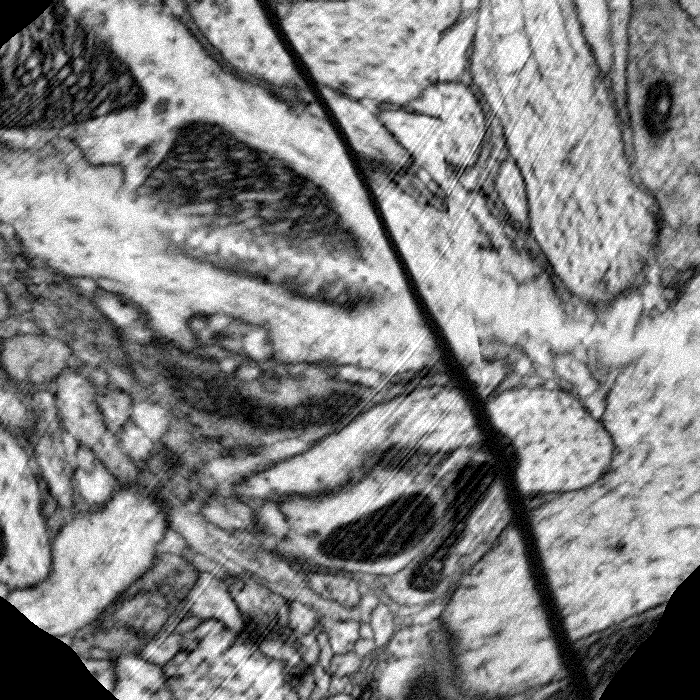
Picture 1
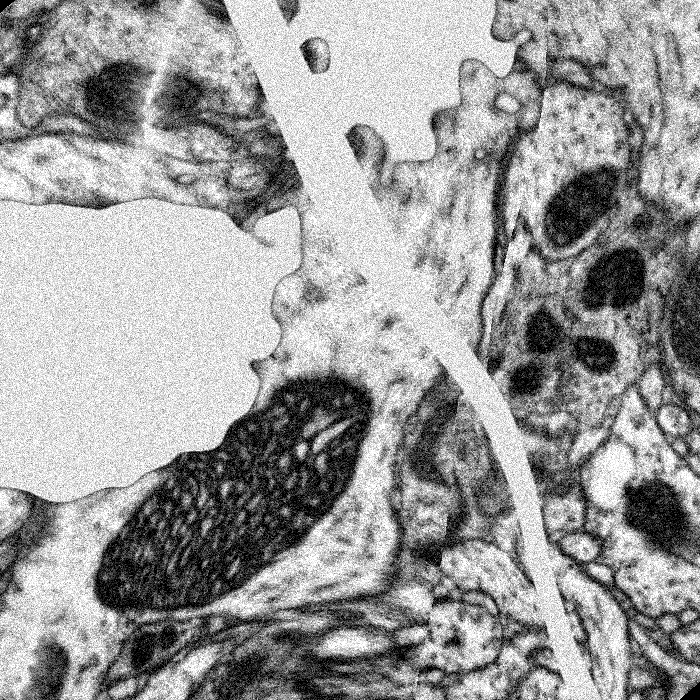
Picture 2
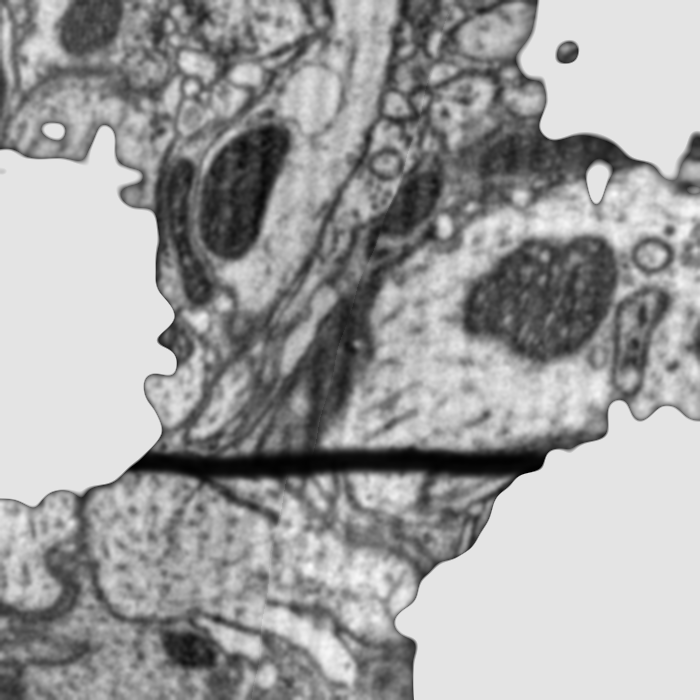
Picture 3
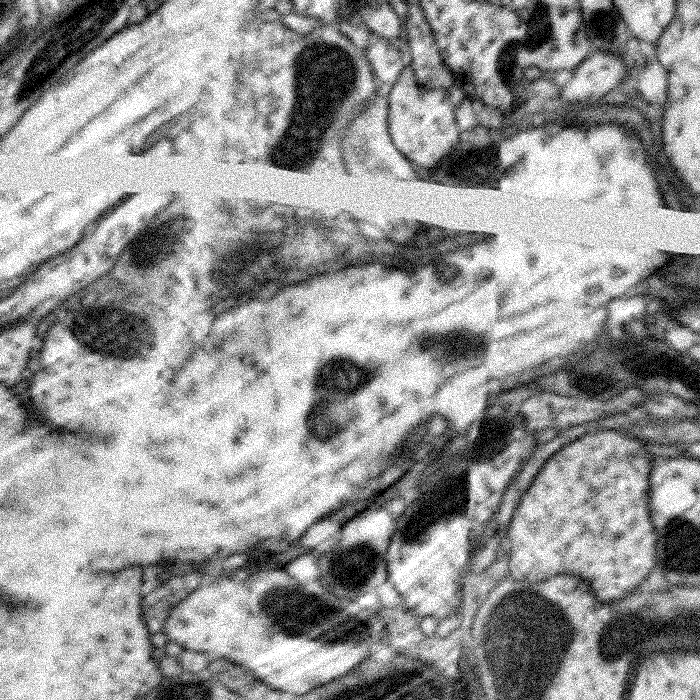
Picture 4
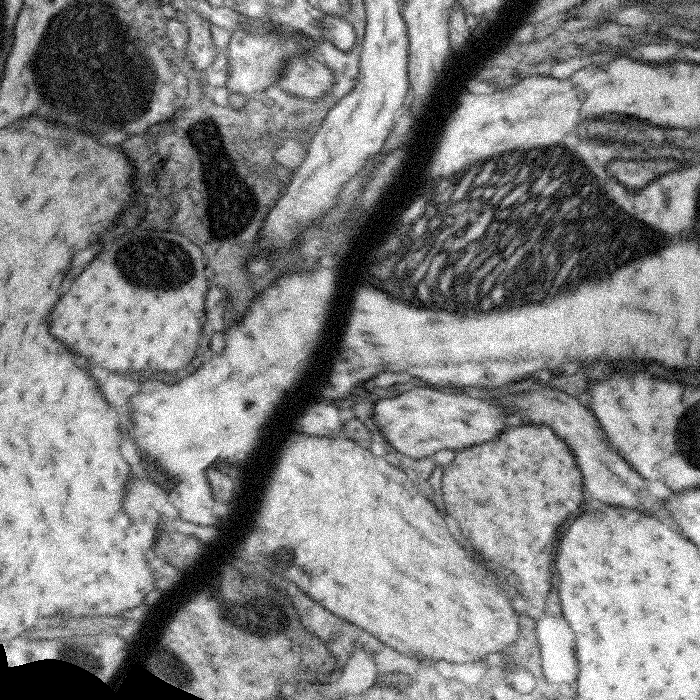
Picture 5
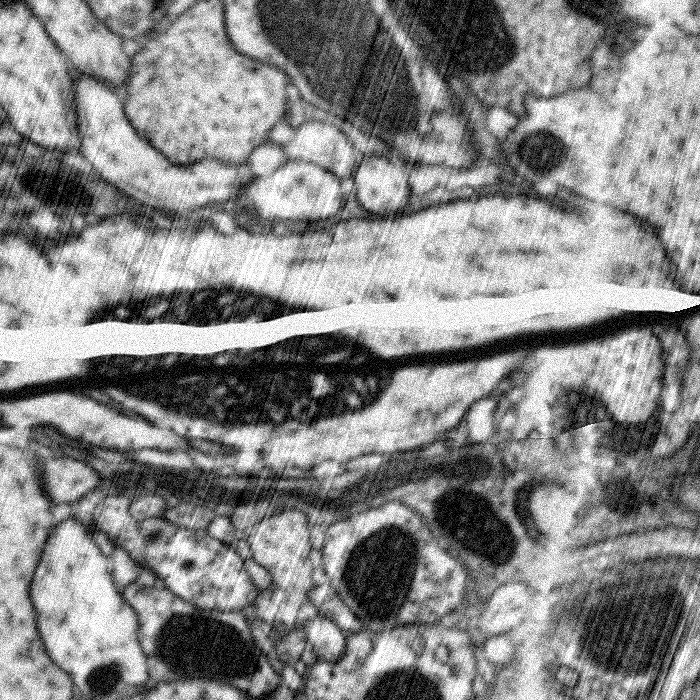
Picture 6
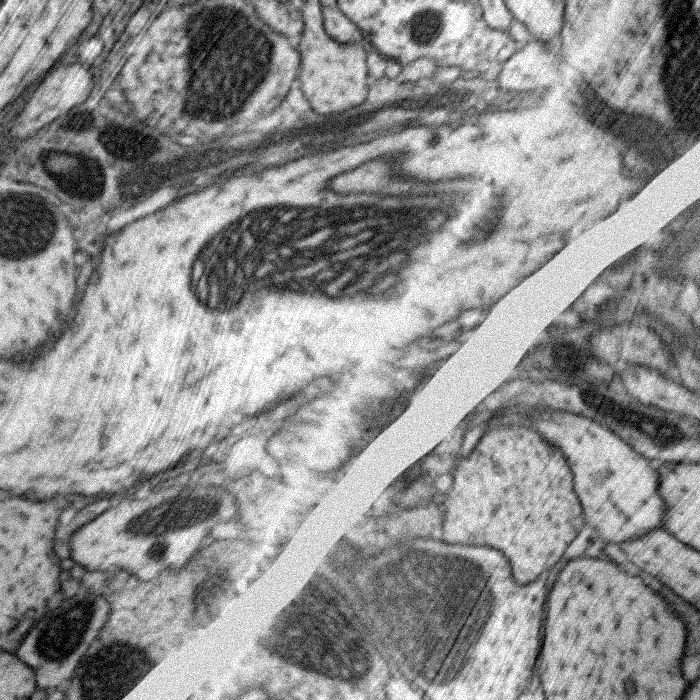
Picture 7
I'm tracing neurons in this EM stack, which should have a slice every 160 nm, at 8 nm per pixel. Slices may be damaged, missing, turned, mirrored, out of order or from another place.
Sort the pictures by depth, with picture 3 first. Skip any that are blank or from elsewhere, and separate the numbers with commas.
3, 1, 5, 2, 6, 7, 4

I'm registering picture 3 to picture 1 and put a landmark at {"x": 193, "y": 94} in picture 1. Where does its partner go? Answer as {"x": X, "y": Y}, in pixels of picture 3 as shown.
{"x": 632, "y": 390}

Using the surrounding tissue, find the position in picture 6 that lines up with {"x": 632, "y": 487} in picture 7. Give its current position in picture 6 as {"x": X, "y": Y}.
{"x": 64, "y": 90}

